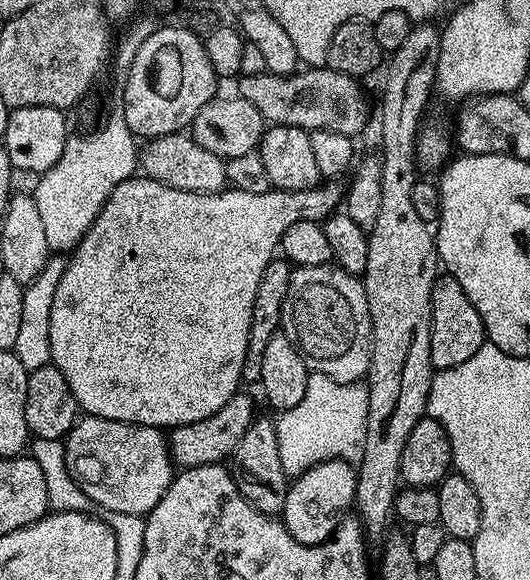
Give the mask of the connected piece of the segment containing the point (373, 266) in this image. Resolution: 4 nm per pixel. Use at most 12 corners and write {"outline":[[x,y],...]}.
{"outline":[[441,31],[385,65],[380,210],[361,277],[372,322],[354,508],[391,527],[404,442],[426,416],[431,225],[412,186]]}

